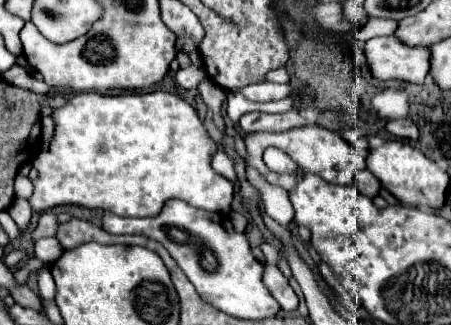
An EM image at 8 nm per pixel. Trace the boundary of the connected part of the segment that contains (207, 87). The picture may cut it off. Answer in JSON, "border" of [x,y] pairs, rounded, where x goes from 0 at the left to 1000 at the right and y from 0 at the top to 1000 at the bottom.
{"border":[[[457,240],[457,246],[448,246],[448,252],[439,258],[439,283],[443,283],[448,308],[457,314],[457,326],[475,345],[475,375],[479,375],[479,388],[488,394],[488,406],[497,406],[497,369],[492,369],[492,357],[488,357],[488,320],[492,320],[492,308],[501,302],[501,277],[497,277],[497,271],[483,271],[466,240]]]}

